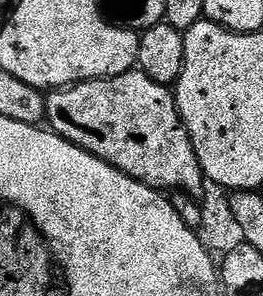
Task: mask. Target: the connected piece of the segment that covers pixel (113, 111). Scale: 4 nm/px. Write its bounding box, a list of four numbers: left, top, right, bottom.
[46,70,204,197]

